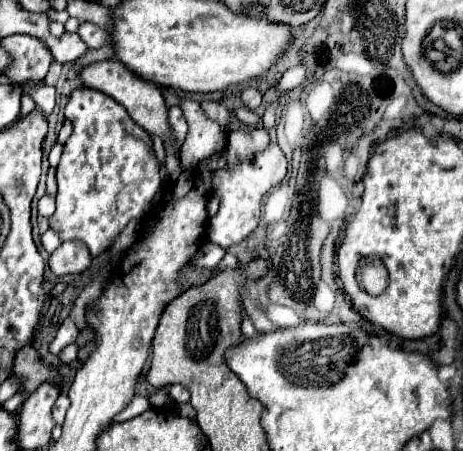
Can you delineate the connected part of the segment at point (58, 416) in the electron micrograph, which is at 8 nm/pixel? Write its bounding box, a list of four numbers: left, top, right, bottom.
[54,391,70,425]

